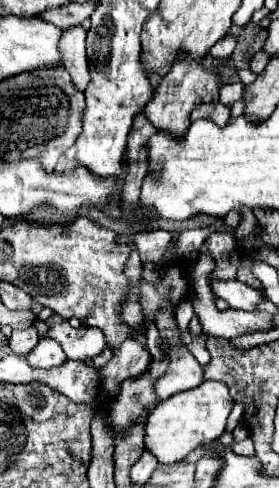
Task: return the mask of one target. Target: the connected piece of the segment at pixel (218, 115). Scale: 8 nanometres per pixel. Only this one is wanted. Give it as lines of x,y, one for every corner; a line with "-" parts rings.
215,101
215,103
205,103
205,105
199,105
193,113
191,113
191,121
195,119
211,119
215,121
217,125
225,125
231,117
231,107
229,105
223,105
221,101

